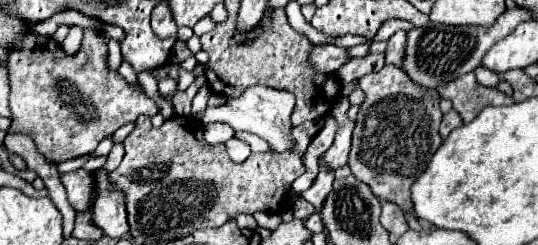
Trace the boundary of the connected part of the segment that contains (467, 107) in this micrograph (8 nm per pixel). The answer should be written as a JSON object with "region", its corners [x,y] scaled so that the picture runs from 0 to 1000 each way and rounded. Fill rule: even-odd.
{"region":[[[881,298],[859,306],[829,339],[829,355],[814,355],[814,388],[844,420],[844,445],[855,461],[862,502],[881,494],[885,469],[903,429],[952,429],[955,420],[952,396],[941,396],[933,371],[918,355],[888,347]]]}

